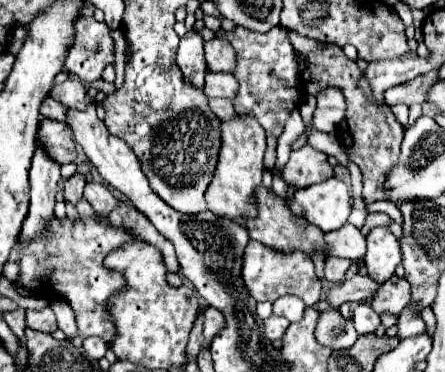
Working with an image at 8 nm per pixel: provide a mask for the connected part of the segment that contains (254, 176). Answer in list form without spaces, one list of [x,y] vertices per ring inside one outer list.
[[[236,115],[232,121],[222,123],[222,147],[220,159],[214,173],[212,183],[206,191],[206,205],[216,217],[228,217],[232,221],[248,221],[256,217],[256,187],[262,185],[264,173],[264,151],[266,151],[266,135],[258,121],[246,115]]]

